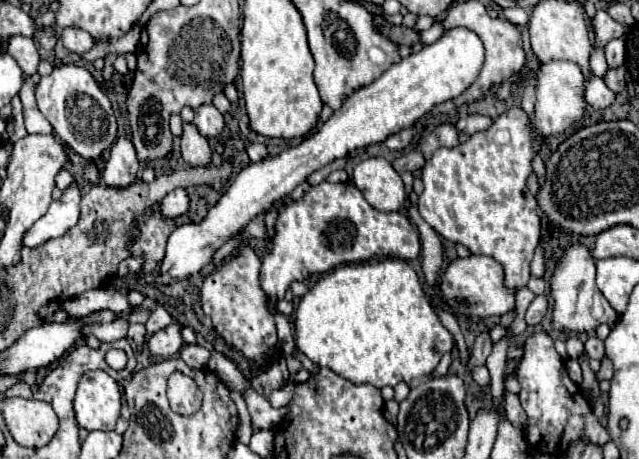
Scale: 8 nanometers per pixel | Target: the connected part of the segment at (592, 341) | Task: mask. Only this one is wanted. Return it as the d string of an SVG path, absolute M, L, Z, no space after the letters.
M590 336L584 346L586 346L588 358L596 358L596 360L602 360L604 358L604 342L598 340L596 336Z

